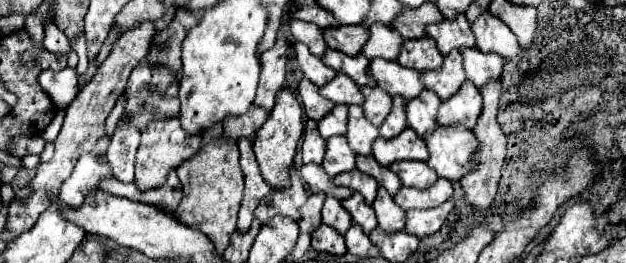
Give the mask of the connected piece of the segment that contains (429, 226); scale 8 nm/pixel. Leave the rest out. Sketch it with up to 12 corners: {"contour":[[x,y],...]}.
{"contour":[[455,202],[407,211],[405,232],[425,238],[439,232]]}

